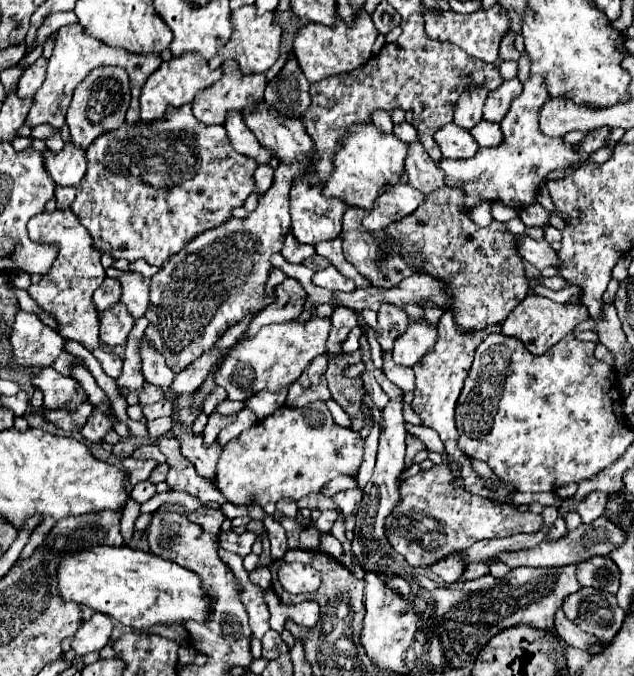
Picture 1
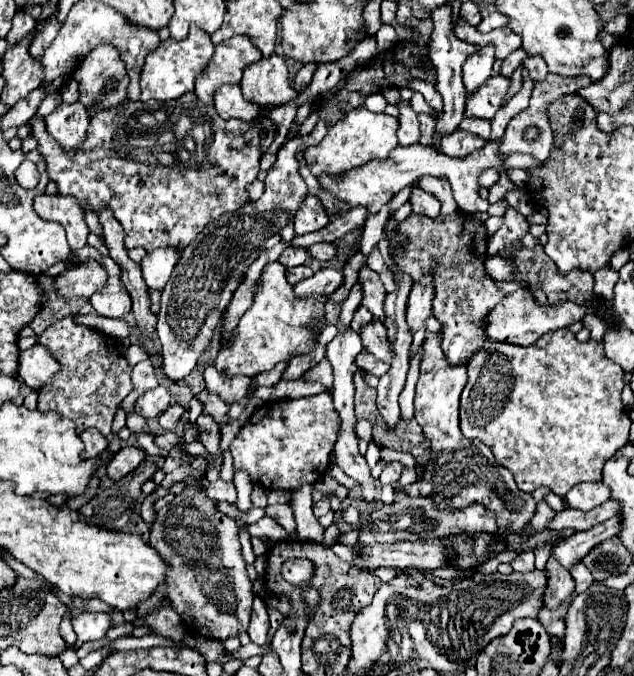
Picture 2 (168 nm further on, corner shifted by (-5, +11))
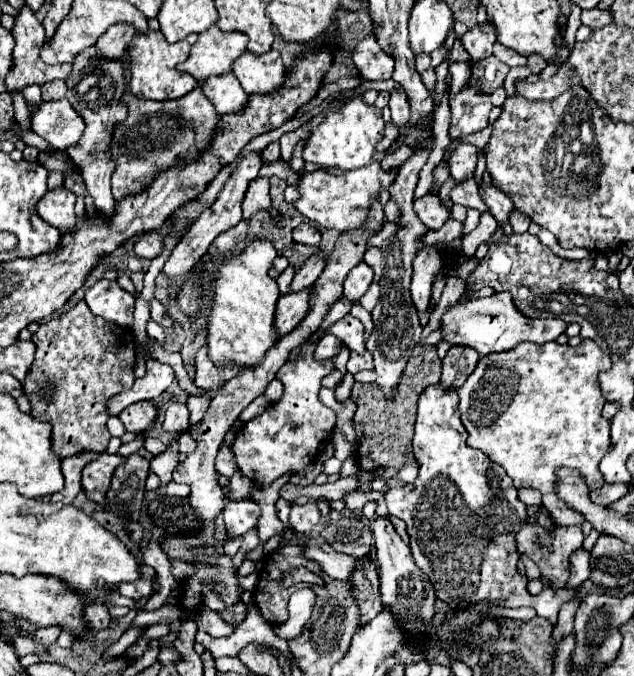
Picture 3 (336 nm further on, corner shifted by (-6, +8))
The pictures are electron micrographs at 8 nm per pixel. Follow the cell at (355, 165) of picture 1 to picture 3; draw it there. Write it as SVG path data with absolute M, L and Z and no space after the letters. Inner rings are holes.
M362 97L350 99L338 113L326 117L322 125L318 125L304 145L304 161L314 163L320 169L328 167L366 167L372 163L376 153L376 145L384 137L384 119L378 107L370 107L362 101Z

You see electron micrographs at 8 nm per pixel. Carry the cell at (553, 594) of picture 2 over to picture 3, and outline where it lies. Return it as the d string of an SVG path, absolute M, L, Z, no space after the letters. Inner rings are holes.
M526 523L524 529L518 533L518 551L528 555L542 571L542 577L546 577L552 585L552 589L564 589L568 585L570 577L570 555L582 547L582 531L580 527L560 527L554 533L544 531L540 525Z

